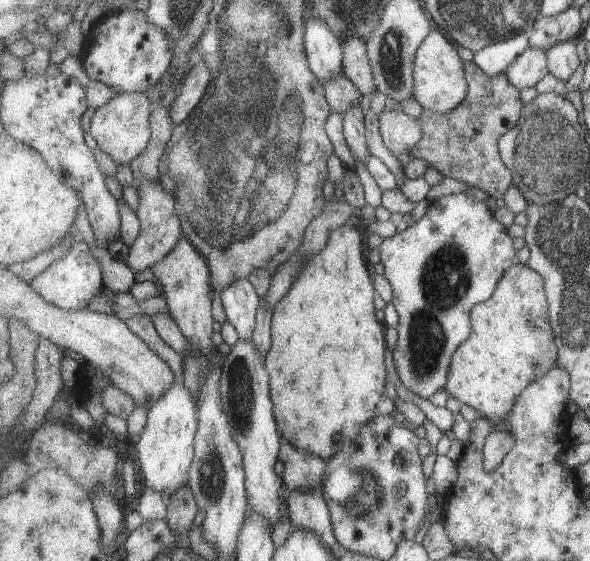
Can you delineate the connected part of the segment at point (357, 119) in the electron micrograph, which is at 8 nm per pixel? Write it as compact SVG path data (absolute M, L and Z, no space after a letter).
M358 102L348 110L347 114L343 115L344 134L347 143L356 157L367 166L369 158L372 155L368 146L368 135L365 119L363 119L363 109L361 109L361 105Z

